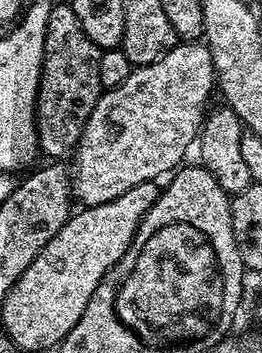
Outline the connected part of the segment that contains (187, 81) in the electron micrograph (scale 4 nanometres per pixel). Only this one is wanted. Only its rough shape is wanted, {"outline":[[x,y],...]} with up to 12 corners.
{"outline":[[181,41],[104,90],[72,197],[106,204],[171,175],[216,69]]}

